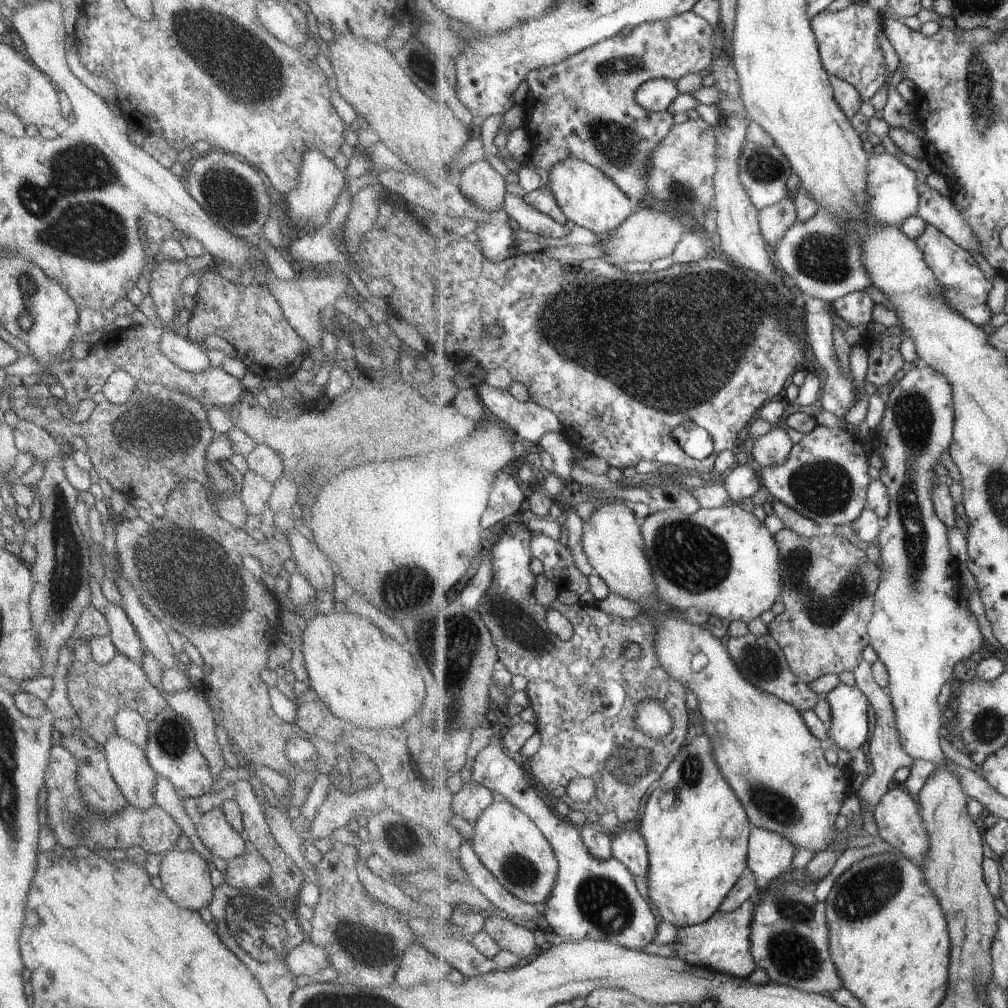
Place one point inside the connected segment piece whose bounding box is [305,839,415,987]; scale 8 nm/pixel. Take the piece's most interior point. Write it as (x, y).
(363, 938)

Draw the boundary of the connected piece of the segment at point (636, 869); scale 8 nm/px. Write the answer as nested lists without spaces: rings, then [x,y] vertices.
[[[639,829],[621,831],[612,839],[612,851],[615,857],[632,870],[634,876],[648,878],[650,854]]]

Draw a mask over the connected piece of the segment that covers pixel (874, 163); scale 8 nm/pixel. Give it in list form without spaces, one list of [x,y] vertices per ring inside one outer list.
[[[877,150],[869,157],[869,176],[868,176],[868,195],[870,196],[870,205],[864,219],[868,221],[877,221],[885,226],[903,224],[909,216],[918,216],[918,206],[920,203],[920,194],[918,191],[918,182],[922,177],[909,166],[905,166],[901,160],[895,156]]]

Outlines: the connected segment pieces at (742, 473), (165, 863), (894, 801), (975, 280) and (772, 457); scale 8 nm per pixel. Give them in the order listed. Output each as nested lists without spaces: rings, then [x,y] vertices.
[[[739,465],[738,467],[730,468],[725,473],[724,486],[726,492],[735,503],[757,494],[759,489],[764,489],[761,476],[749,465]]]
[[[176,847],[166,850],[161,856],[158,877],[162,893],[182,909],[197,912],[206,907],[212,897],[207,860],[192,849],[182,852]]]
[[[895,783],[891,790],[883,796],[878,808],[874,810],[874,820],[879,830],[878,840],[885,840],[919,865],[924,863],[924,858],[929,852],[930,840],[928,830],[924,825],[924,818],[919,813],[918,803],[905,787],[896,787]]]
[[[926,224],[923,234],[917,238],[916,243],[924,250],[925,260],[934,270],[937,278],[940,278],[948,303],[978,325],[989,324],[994,315],[994,310],[990,307],[989,293],[994,286],[987,280],[985,272],[977,266],[975,258],[968,250],[956,243],[944,231],[929,224]]]
[[[772,425],[767,434],[756,439],[753,456],[762,468],[783,466],[790,457],[793,445],[787,431]]]

